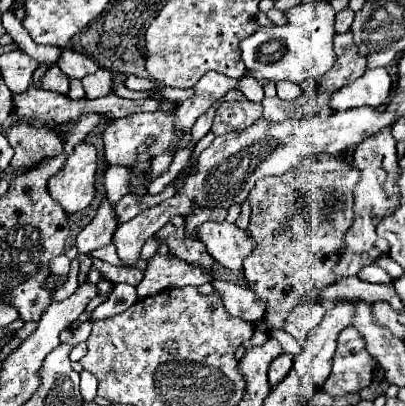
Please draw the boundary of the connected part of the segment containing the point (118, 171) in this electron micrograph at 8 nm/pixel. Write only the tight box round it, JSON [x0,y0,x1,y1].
[104,166,130,204]

